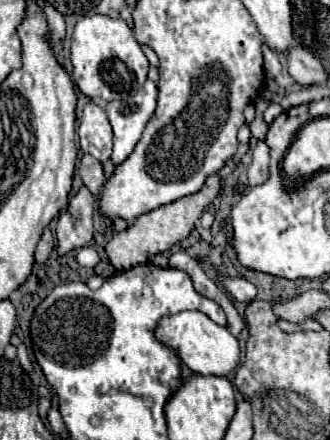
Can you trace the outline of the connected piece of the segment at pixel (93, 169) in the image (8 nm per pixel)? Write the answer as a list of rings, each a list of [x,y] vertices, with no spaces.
[[[83,155],[79,161],[79,177],[83,181],[83,185],[93,193],[99,195],[101,187],[105,183],[105,175],[103,175],[103,165],[91,157],[91,155]]]

